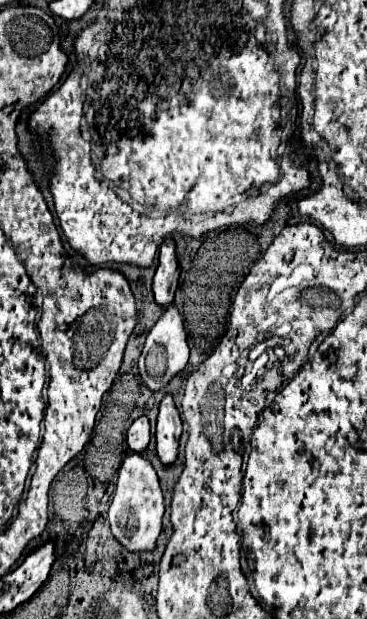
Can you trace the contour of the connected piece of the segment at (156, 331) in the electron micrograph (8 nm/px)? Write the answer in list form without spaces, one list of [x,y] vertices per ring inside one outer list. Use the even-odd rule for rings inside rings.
[[[171,303],[163,309],[163,315],[157,319],[153,329],[149,331],[143,353],[139,357],[139,363],[145,361],[149,349],[155,345],[165,345],[165,349],[167,349],[167,371],[161,377],[161,381],[165,385],[165,383],[169,383],[169,379],[173,375],[177,375],[179,371],[185,369],[187,359],[189,359],[187,331],[185,331],[183,317],[181,317],[179,309],[175,307],[175,303]]]

